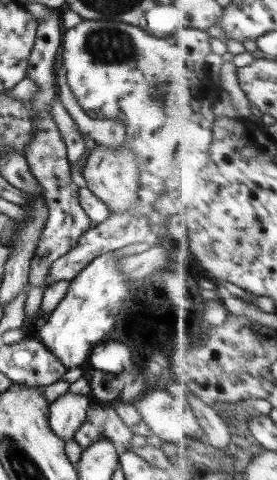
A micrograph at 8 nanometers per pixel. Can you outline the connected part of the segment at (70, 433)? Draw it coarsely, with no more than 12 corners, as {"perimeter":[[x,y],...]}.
{"perimeter":[[67,392],[49,404],[49,424],[74,439],[91,407],[88,395]]}

